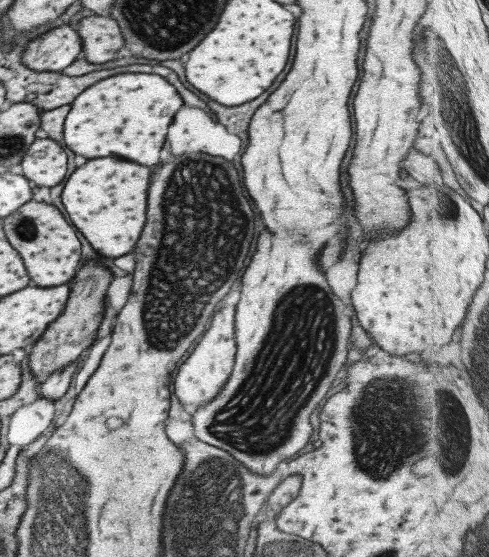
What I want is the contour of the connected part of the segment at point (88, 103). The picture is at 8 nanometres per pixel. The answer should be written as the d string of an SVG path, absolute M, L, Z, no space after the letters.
M115 74L105 80L99 80L97 84L89 86L77 100L71 104L71 112L65 119L65 144L85 158L101 158L101 156L119 156L143 166L153 166L159 162L159 152L165 142L167 128L175 116L175 112L181 108L183 100L177 94L177 90L161 76L157 74Z

